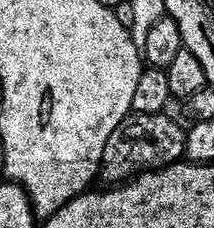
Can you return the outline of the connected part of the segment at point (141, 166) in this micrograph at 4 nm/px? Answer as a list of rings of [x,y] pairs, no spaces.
[[[169,112],[129,113],[123,120],[119,120],[119,124],[115,124],[115,132],[111,132],[111,136],[107,136],[107,144],[103,144],[100,181],[120,184],[143,170],[159,170],[172,162],[182,161],[185,158],[185,131],[186,127],[180,126]]]

